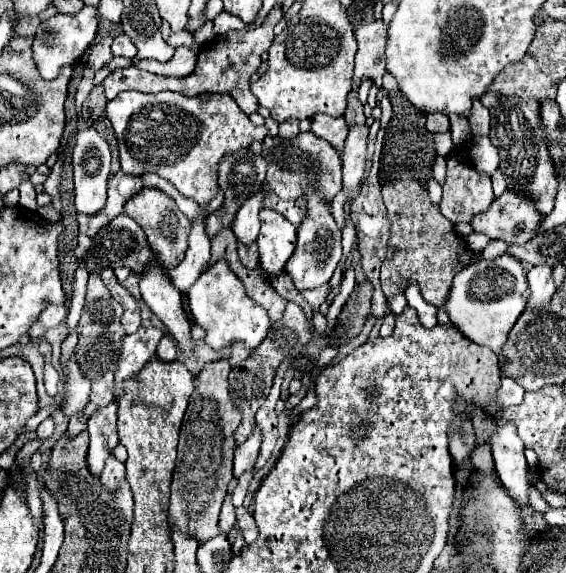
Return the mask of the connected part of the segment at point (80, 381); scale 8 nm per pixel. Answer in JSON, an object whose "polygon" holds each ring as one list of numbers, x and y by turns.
{"polygon":[[75,356,69,360,67,368,69,368,69,376,65,378,65,396,63,396,61,410,67,418,71,418,73,414,83,412,83,406,87,406,91,382,87,382,87,378,81,376]]}

